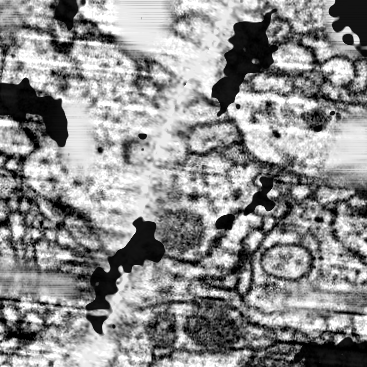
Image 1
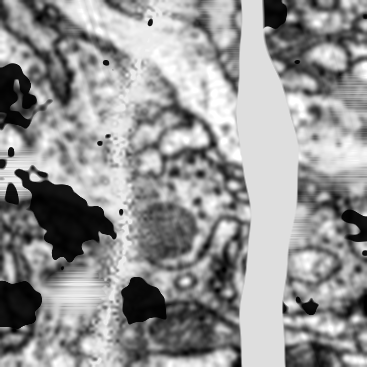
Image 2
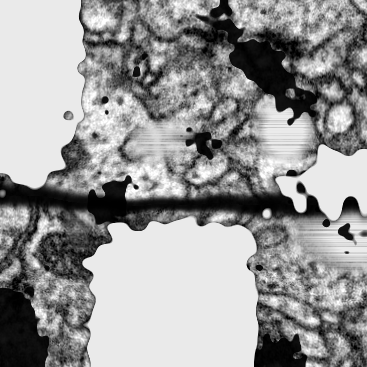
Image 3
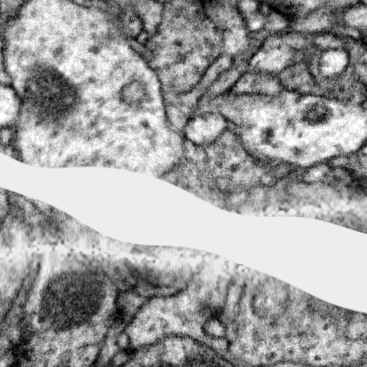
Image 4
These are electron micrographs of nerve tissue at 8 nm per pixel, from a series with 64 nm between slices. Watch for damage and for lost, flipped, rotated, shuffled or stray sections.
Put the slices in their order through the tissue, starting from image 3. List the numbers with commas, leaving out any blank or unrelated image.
3, 4, 1, 2

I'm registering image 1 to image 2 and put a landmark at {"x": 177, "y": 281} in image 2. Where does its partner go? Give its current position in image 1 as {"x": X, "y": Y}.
{"x": 197, "y": 278}

